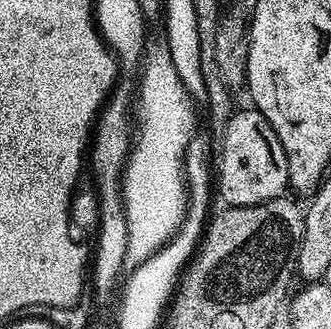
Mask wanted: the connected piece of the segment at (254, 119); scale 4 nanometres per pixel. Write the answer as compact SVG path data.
M246 106L246 109L235 111L234 117L228 122L226 129L220 133L220 140L222 140L222 157L217 157L216 160L216 196L223 201L223 205L239 208L240 206L256 206L260 202L268 202L269 200L275 200L281 196L286 196L288 189L290 188L290 175L288 174L288 158L286 157L286 151L284 146L280 142L280 138L276 134L276 130L272 130L272 126L268 126L268 118L264 118L264 114L260 114L257 108L253 106Z

